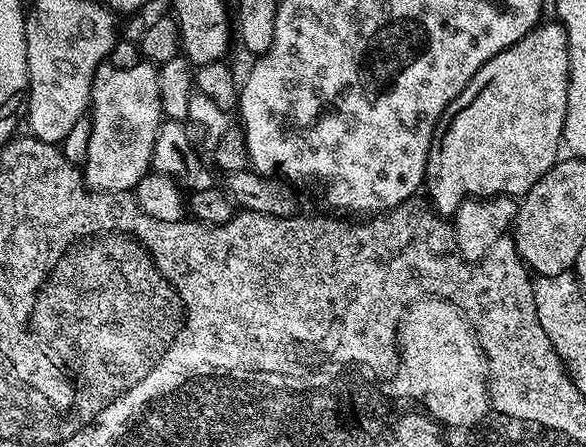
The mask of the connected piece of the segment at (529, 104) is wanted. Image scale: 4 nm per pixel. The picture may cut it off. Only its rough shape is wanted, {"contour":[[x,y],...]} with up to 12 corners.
{"contour":[[544,21],[476,72],[429,148],[440,216],[560,157],[570,54]]}

